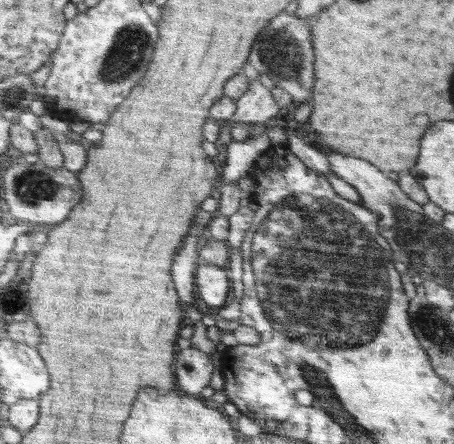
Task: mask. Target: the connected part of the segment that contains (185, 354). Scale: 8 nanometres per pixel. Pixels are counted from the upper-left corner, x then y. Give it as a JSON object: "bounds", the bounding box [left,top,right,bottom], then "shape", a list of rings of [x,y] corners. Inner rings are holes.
{"bounds":[176,347,213,396],"shape":[[[191,347],[181,350],[176,359],[176,375],[179,390],[197,396],[209,385],[213,375],[209,354]]]}

